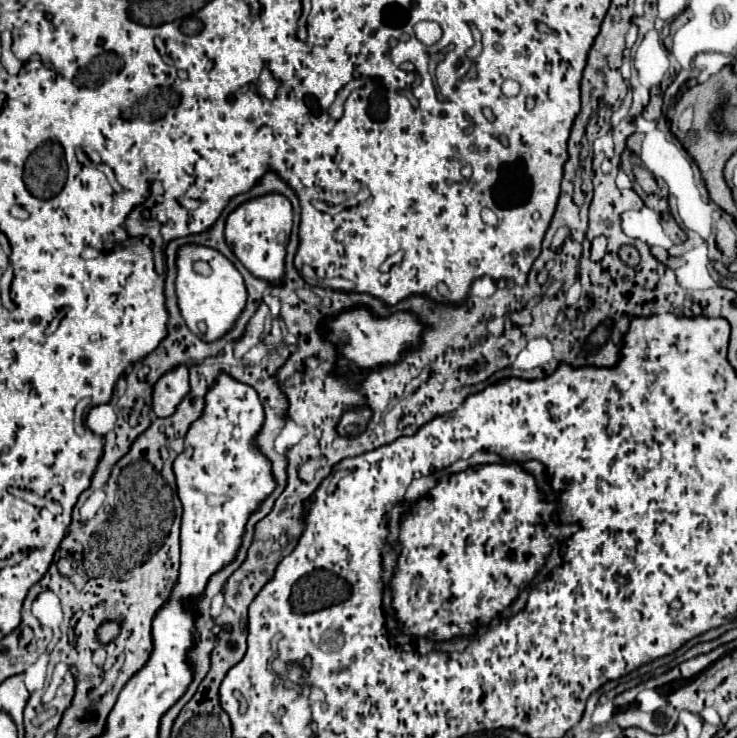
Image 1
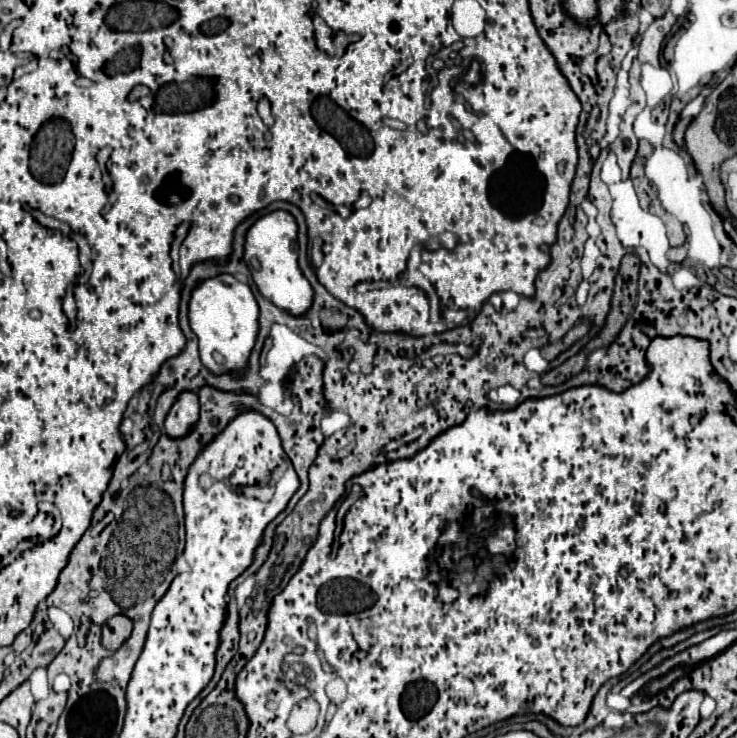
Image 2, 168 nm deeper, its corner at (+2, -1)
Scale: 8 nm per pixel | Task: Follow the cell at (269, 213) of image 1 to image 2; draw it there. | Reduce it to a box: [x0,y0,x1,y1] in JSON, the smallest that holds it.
[246,211,314,317]

